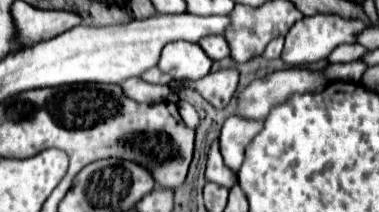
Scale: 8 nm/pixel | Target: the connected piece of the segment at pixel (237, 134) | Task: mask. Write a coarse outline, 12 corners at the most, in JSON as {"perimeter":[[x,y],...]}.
{"perimeter":[[230,115],[220,135],[220,151],[234,175],[244,161],[248,141],[264,121]]}

